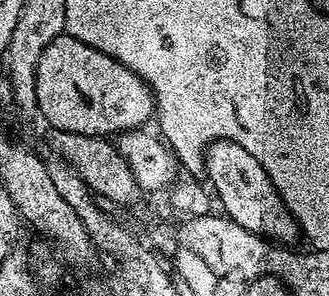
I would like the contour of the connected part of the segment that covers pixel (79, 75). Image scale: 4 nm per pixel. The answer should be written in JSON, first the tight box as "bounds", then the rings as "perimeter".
{"bounds":[35,34,155,137],"perimeter":[[[63,34],[58,36],[40,54],[35,66],[35,98],[37,111],[51,124],[51,129],[72,134],[88,134],[89,136],[111,137],[119,132],[127,132],[130,128],[142,128],[151,123],[155,115],[154,94],[150,87],[128,66],[124,66],[116,58],[88,46],[77,40],[75,36]]]}

